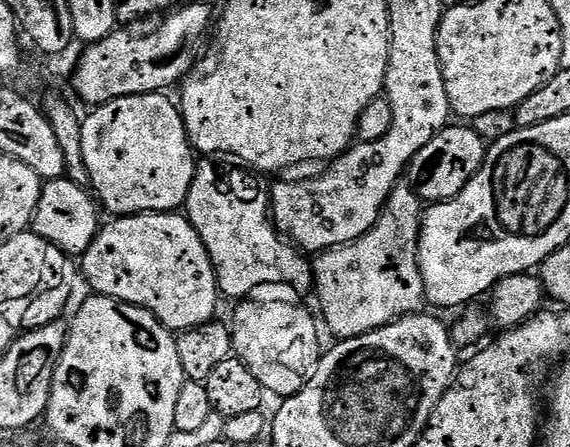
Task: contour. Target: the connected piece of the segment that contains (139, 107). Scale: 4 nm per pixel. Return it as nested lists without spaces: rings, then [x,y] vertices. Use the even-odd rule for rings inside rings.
[[[151,92],[150,94],[138,94],[137,96],[127,96],[111,100],[109,104],[101,104],[89,116],[85,115],[82,120],[82,158],[86,158],[86,170],[90,170],[91,191],[95,199],[102,205],[105,213],[113,217],[118,216],[143,216],[149,212],[176,212],[183,209],[186,198],[190,194],[190,186],[194,182],[194,174],[198,163],[194,155],[194,149],[188,142],[188,131],[184,125],[184,115],[180,113],[175,99],[167,100],[167,95]]]

